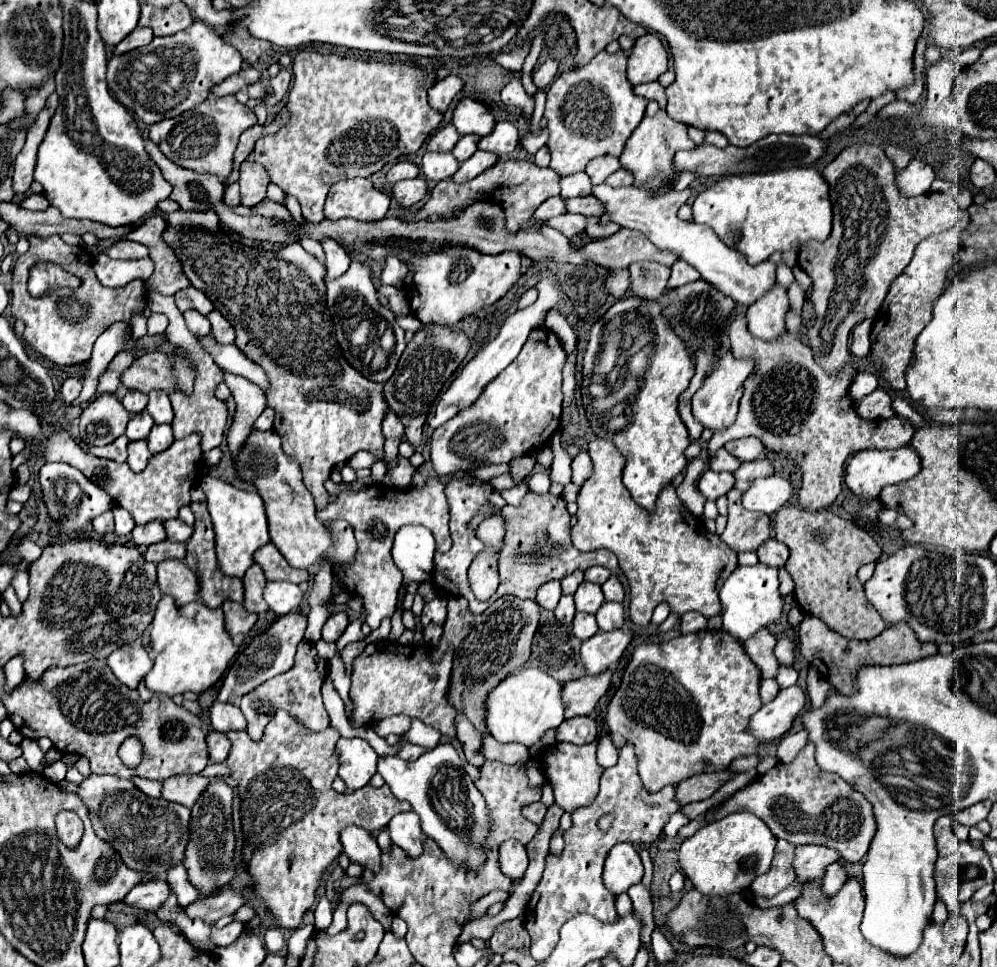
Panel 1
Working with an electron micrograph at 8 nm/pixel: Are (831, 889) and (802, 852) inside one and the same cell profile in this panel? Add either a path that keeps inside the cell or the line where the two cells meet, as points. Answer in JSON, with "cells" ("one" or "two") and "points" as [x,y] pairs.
{"cells":"two","points":[[821,883],[826,868],[830,864],[835,864],[836,862],[842,861]]}

